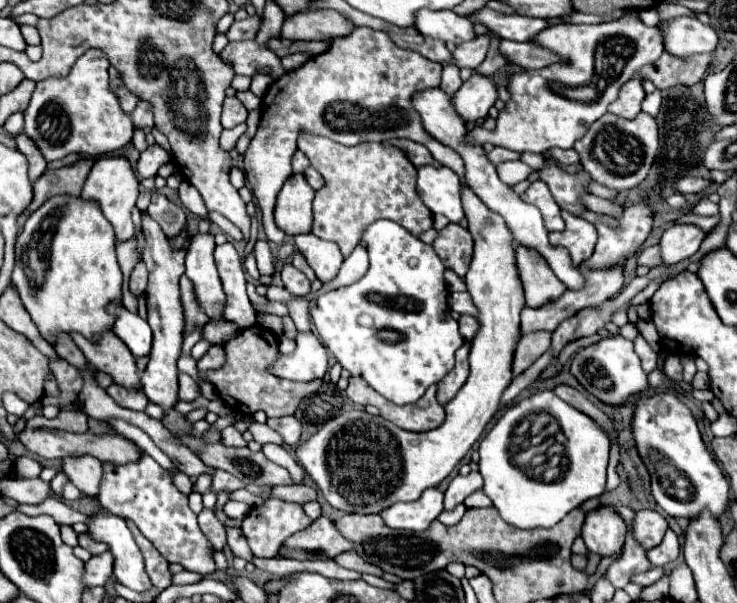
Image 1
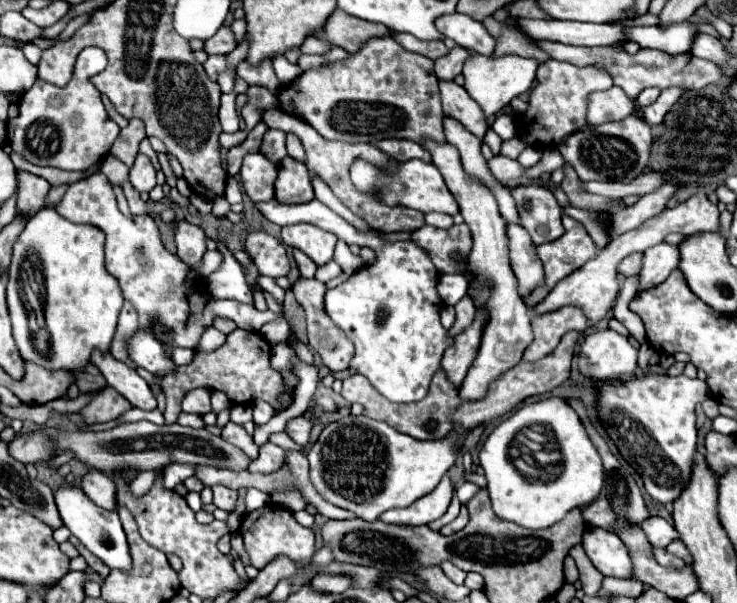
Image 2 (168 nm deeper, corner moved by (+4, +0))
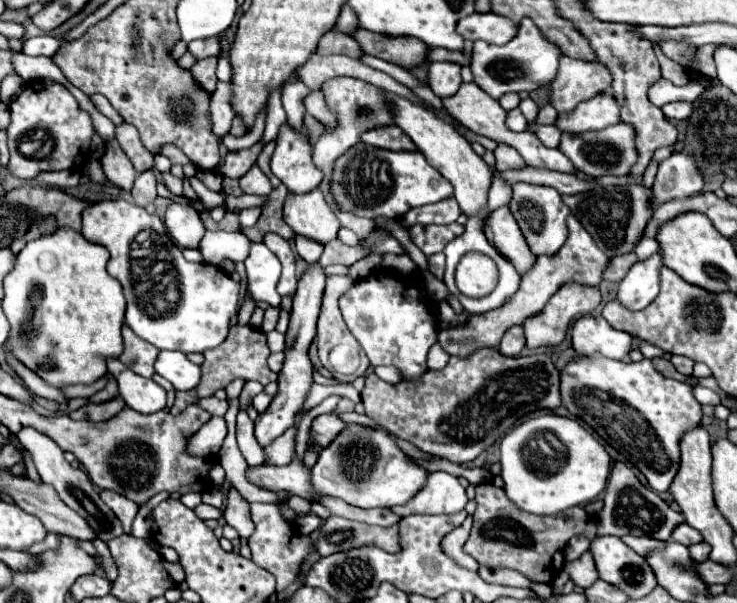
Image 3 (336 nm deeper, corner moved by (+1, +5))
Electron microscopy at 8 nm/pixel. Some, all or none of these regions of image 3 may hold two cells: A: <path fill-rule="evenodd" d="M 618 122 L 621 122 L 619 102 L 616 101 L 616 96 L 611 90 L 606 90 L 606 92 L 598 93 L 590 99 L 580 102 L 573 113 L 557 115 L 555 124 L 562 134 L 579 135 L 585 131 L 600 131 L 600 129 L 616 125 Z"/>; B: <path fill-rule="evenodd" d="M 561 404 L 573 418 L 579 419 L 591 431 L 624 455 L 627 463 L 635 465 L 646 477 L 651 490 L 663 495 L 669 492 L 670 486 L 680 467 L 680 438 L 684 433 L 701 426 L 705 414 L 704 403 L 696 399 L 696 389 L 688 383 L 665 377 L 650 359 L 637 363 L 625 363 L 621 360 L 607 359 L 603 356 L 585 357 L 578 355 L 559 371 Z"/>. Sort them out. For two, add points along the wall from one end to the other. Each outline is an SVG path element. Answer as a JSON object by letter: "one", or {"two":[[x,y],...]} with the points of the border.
{"A":"one","B":"one"}

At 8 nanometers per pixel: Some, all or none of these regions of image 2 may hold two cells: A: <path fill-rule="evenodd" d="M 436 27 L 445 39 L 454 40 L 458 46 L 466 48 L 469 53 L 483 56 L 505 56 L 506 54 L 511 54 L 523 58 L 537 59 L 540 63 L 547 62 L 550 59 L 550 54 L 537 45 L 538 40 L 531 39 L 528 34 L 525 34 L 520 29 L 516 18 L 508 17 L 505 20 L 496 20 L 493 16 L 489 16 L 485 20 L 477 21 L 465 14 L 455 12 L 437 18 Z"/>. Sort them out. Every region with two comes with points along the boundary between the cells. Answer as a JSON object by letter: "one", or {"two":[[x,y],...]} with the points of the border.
{"A":{"two":[[482,21],[481,23],[495,41],[494,54]]}}

